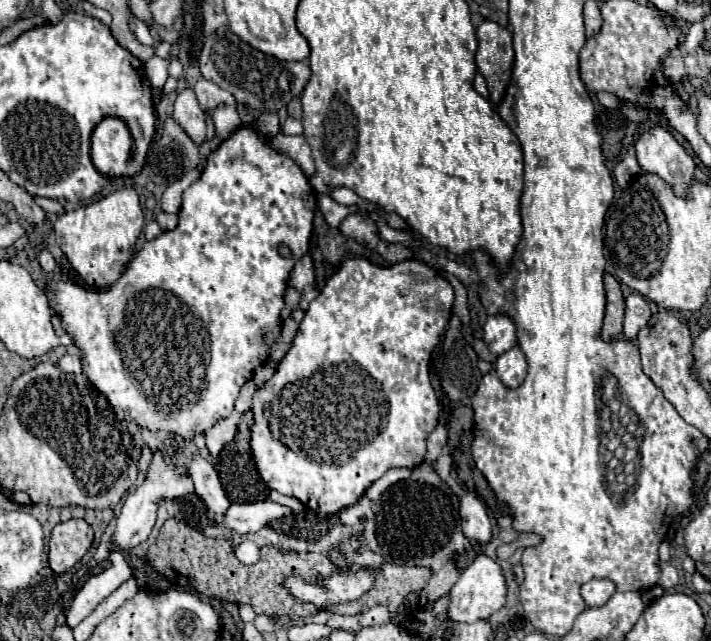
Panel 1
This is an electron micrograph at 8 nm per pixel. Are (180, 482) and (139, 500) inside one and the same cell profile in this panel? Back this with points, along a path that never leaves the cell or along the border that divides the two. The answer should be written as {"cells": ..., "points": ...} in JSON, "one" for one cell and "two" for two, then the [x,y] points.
{"cells":"one","points":[[158,488]]}

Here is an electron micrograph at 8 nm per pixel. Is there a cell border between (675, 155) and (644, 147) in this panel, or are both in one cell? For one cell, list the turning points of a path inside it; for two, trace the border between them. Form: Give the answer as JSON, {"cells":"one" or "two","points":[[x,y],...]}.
{"cells":"one","points":[[645,158]]}

